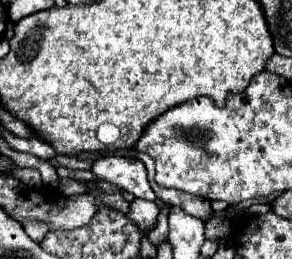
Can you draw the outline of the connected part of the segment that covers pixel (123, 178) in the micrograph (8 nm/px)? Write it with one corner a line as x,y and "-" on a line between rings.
105,156
93,162
91,172
105,182
117,184
119,188
131,192
137,198
145,200
157,200
149,178
147,168
137,158
123,158
123,156

